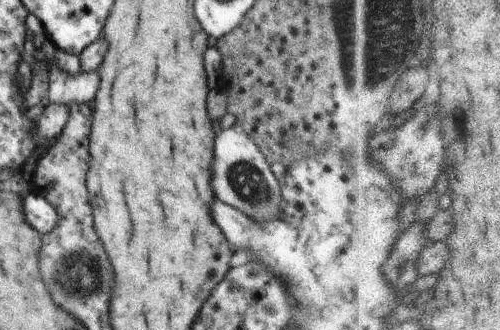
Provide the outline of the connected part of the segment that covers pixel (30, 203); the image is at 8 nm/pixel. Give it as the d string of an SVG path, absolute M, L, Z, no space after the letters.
M31 190L23 201L24 215L26 215L28 223L38 233L42 233L45 236L58 225L61 213L58 212L58 209L48 199L44 199L44 195L39 195Z

